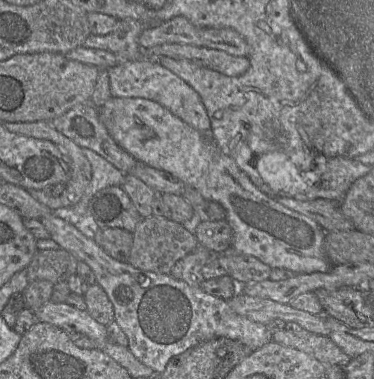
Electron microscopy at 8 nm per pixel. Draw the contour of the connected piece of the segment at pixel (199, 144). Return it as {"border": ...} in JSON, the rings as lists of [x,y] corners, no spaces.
{"border":[[[112,96],[98,112],[110,136],[137,161],[172,174],[195,188],[205,200],[223,206],[225,220],[233,231],[234,253],[254,256],[272,269],[288,269],[296,274],[327,272],[333,267],[324,252],[326,232],[317,222],[262,192],[210,137],[159,103],[146,98]]]}

